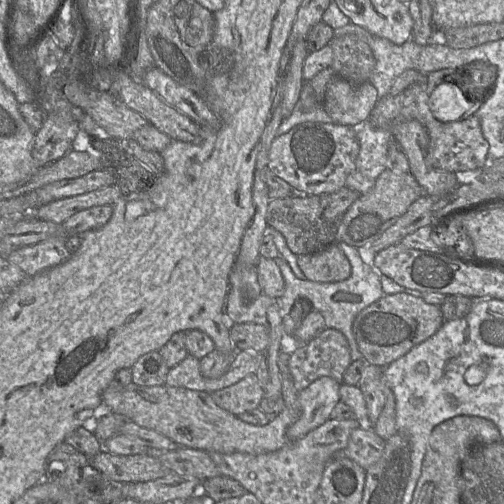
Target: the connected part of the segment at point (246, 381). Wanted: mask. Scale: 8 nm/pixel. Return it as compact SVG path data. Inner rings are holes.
M256 373L249 374L239 382L211 394L219 407L234 415L258 408L264 397Z

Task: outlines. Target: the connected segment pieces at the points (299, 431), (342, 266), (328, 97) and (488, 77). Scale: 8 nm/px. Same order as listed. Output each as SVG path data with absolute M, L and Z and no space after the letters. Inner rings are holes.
M320 377L299 392L301 415L287 430L289 442L297 441L330 419L330 413L340 401L339 382Z
M336 243L320 252L297 256L297 263L306 278L313 282L340 282L351 275L350 262Z
M334 74L321 105L335 123L354 127L369 118L378 100L378 92L369 81L353 85Z
M484 63L472 68L468 71L459 71L459 77L456 77L455 82L469 101L474 103L481 100L484 103L496 84L497 68Z

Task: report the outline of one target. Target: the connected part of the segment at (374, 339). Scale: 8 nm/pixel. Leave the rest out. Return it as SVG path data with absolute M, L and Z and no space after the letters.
M406 293L385 295L363 309L354 319L353 333L363 358L385 368L413 347L433 336L445 322L440 306Z

